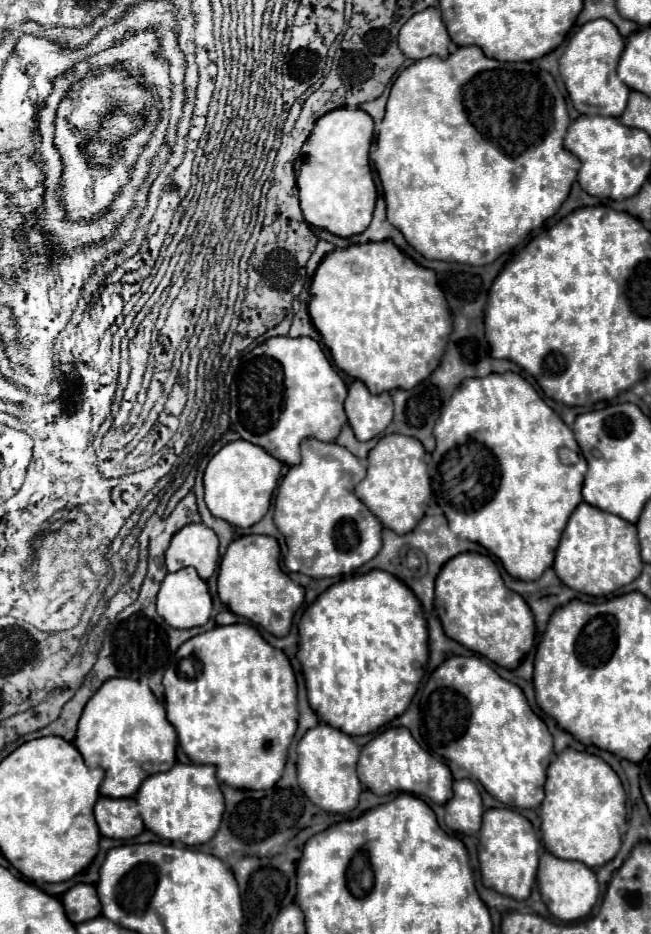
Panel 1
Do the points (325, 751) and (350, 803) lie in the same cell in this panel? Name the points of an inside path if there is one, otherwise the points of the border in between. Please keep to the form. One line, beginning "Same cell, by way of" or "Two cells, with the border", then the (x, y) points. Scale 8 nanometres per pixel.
Same cell, by way of (331, 792), (348, 804)

